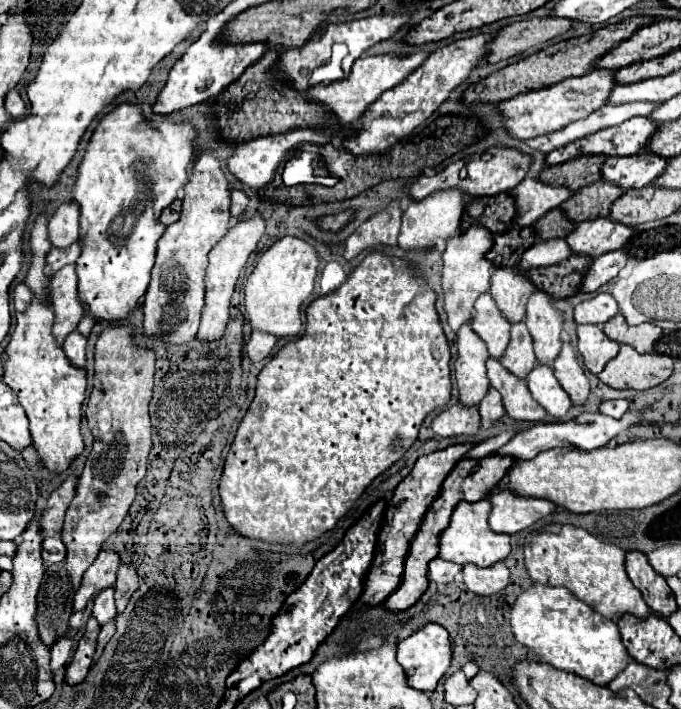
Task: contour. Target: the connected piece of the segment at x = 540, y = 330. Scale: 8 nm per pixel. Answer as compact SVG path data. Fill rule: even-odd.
M532 292L526 304L526 326L534 338L536 360L542 364L552 364L560 352L562 340L562 314L554 308L554 300L546 292Z

